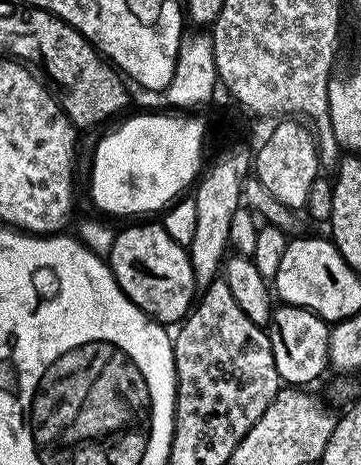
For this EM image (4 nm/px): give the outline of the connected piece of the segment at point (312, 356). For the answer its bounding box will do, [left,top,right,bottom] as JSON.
[268,304,331,386]

